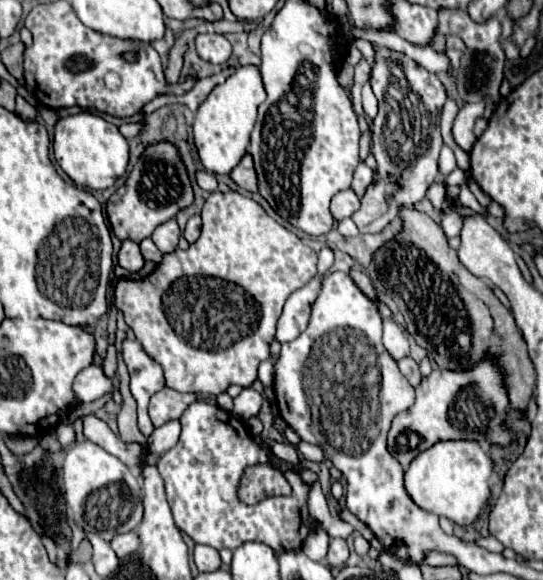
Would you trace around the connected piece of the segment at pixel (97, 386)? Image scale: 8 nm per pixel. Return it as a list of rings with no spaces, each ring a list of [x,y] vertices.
[[[95,364],[81,370],[73,382],[73,394],[77,402],[93,402],[107,392],[111,392],[111,382],[103,374],[103,368]]]

